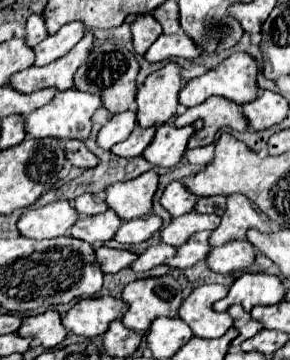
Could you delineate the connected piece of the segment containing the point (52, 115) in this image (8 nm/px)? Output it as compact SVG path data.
M68 89L68 91L60 91L58 95L54 95L54 99L32 111L26 117L26 133L28 137L34 139L42 139L42 137L58 137L58 139L88 139L90 131L92 131L92 115L102 107L102 97L94 95L94 93L84 93L84 91L76 91L76 89Z

